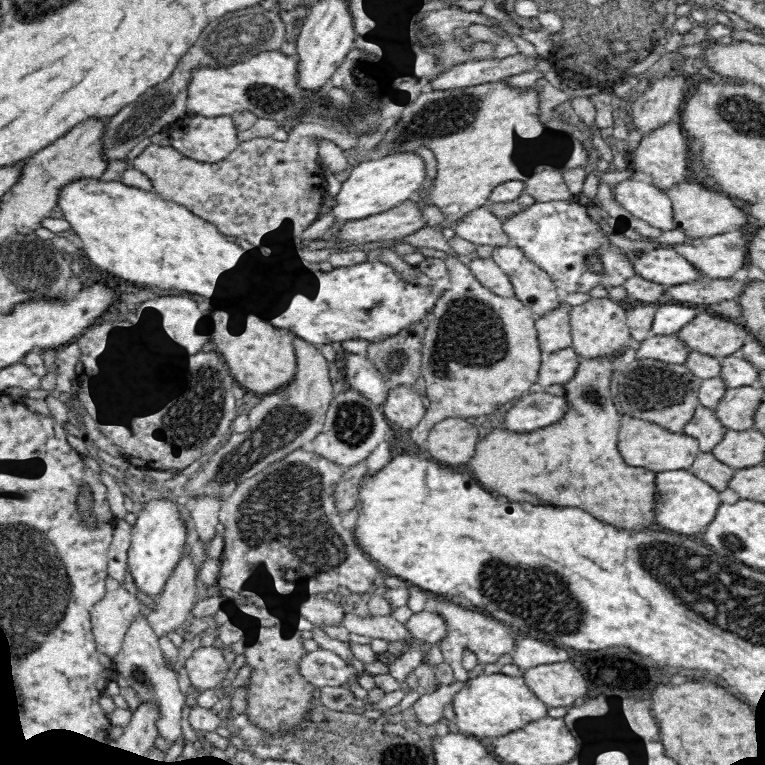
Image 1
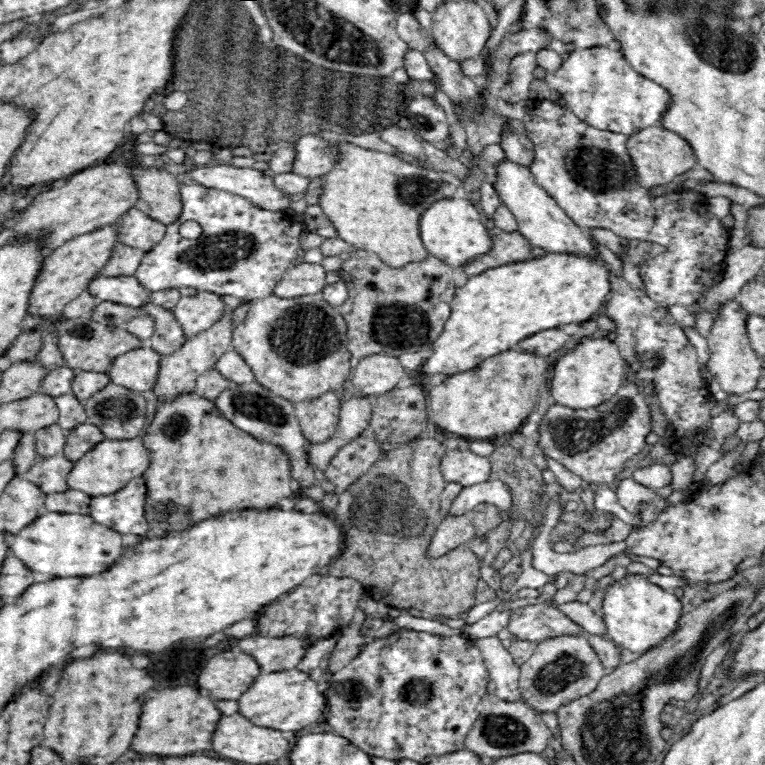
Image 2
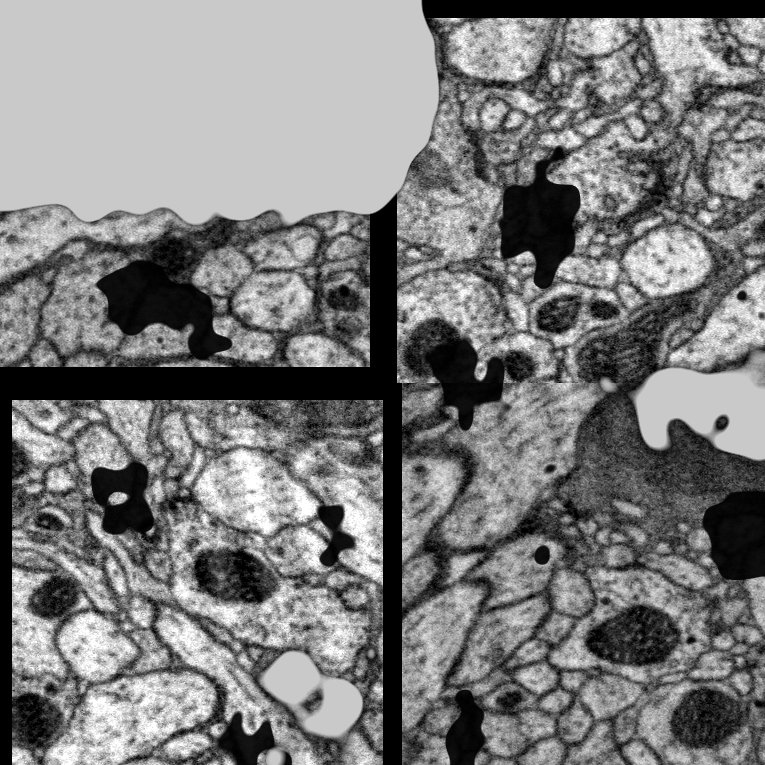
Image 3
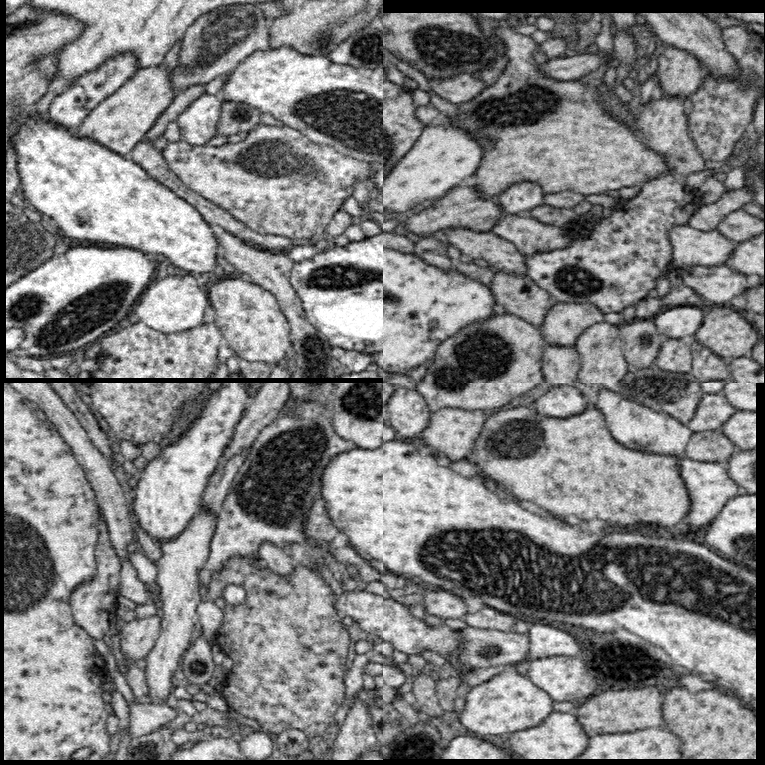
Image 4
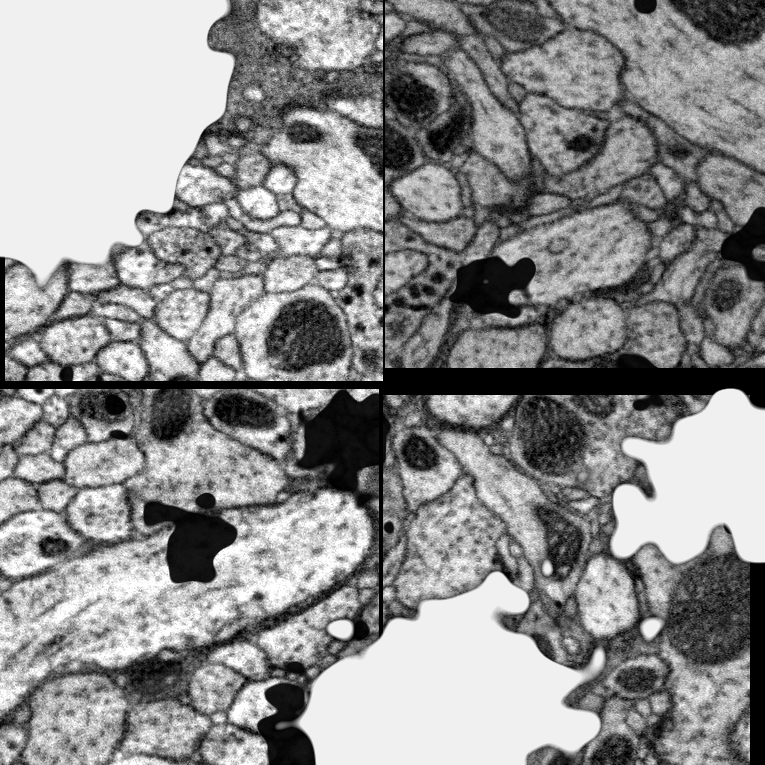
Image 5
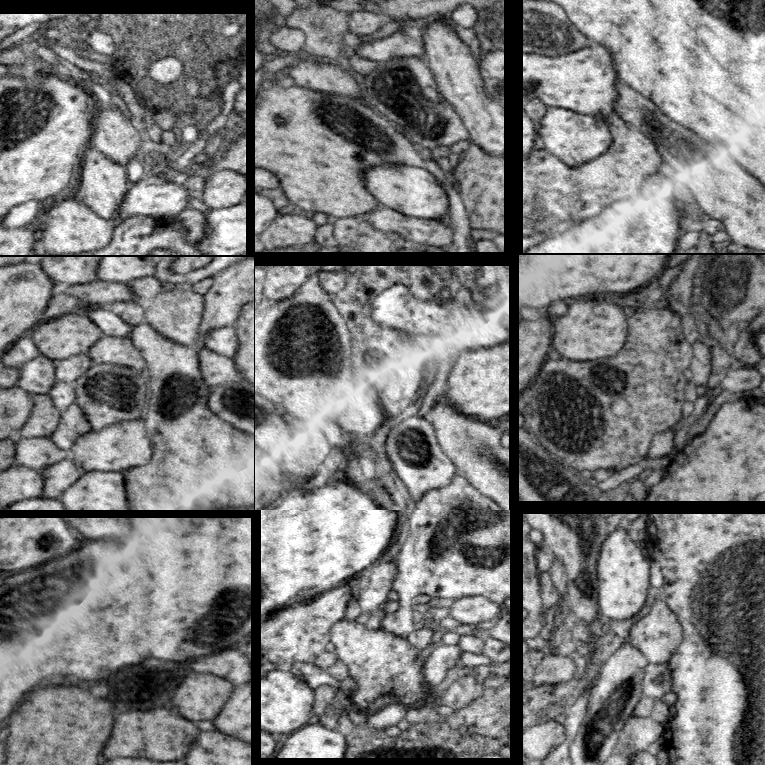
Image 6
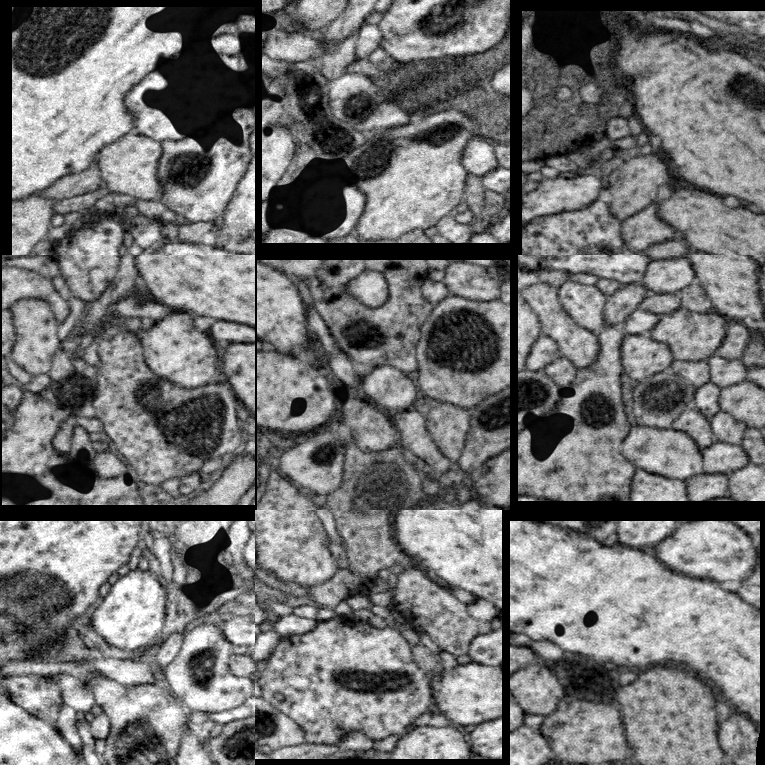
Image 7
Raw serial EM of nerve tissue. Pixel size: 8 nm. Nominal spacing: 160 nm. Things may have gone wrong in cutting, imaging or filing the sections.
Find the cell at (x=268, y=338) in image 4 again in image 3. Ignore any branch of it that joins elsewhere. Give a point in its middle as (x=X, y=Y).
(x=509, y=45)

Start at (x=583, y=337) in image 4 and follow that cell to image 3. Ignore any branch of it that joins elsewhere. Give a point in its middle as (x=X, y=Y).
(x=604, y=696)

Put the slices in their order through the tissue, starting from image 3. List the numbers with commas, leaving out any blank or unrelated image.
3, 2, 7, 5, 6, 1, 4

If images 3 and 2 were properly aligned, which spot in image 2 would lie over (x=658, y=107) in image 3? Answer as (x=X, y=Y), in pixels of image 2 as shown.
(x=644, y=472)

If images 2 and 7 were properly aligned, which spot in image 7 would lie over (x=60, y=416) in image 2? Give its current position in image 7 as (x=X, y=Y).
(x=711, y=407)

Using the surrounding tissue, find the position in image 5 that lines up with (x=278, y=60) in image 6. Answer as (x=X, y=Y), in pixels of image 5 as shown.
(x=282, y=67)

